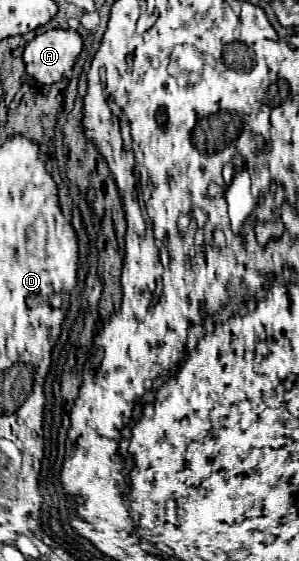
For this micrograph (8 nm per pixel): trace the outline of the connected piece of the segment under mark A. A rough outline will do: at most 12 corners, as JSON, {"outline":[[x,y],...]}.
{"outline":[[50,29],[28,43],[26,71],[58,83],[72,71],[84,41]]}

